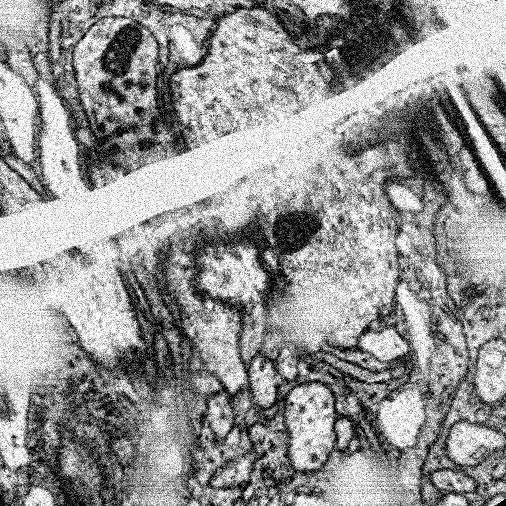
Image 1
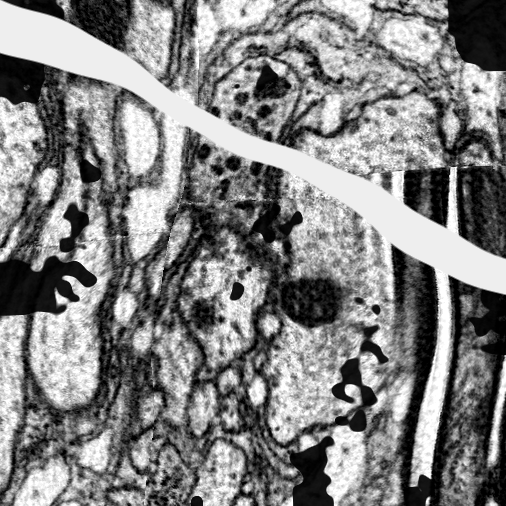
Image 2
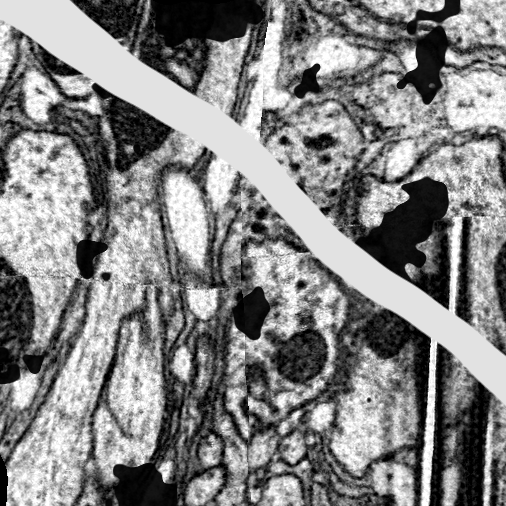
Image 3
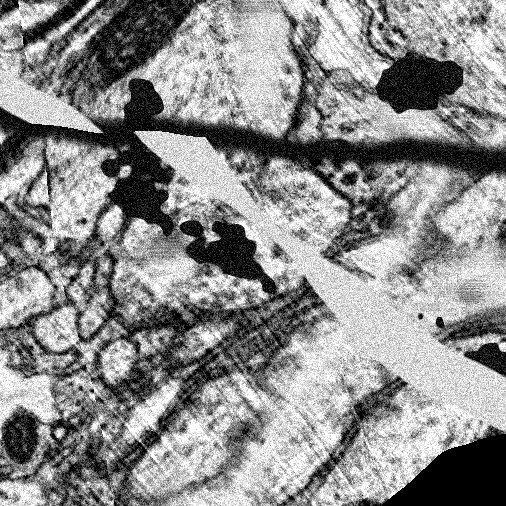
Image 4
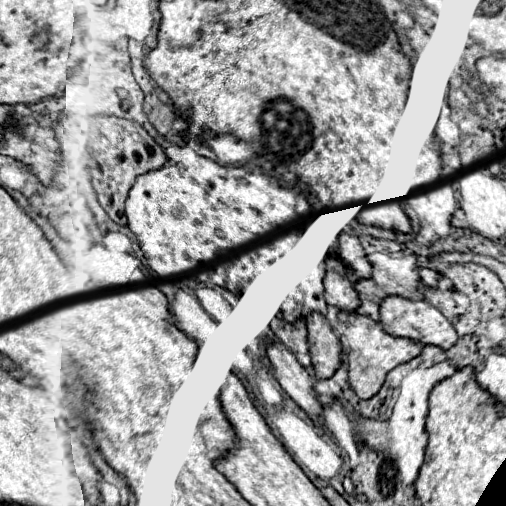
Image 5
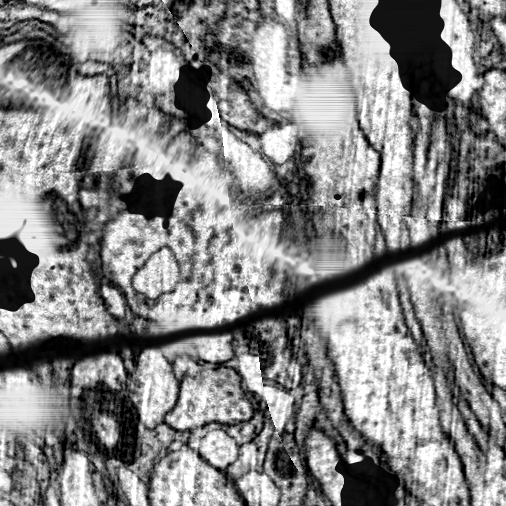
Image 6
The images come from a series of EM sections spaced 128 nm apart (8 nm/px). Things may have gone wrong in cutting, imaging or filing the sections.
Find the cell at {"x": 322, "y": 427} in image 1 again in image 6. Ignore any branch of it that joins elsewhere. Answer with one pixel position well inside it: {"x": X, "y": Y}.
{"x": 154, "y": 389}

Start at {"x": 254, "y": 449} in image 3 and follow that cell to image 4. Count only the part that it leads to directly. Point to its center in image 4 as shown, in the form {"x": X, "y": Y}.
{"x": 98, "y": 309}

